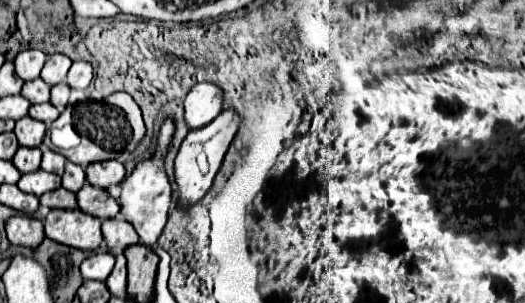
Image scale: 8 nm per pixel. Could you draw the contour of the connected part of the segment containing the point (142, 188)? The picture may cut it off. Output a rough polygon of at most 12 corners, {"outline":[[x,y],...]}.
{"outline":[[164,121],[158,153],[122,181],[120,213],[142,245],[156,245],[172,185],[162,155],[174,135]]}

